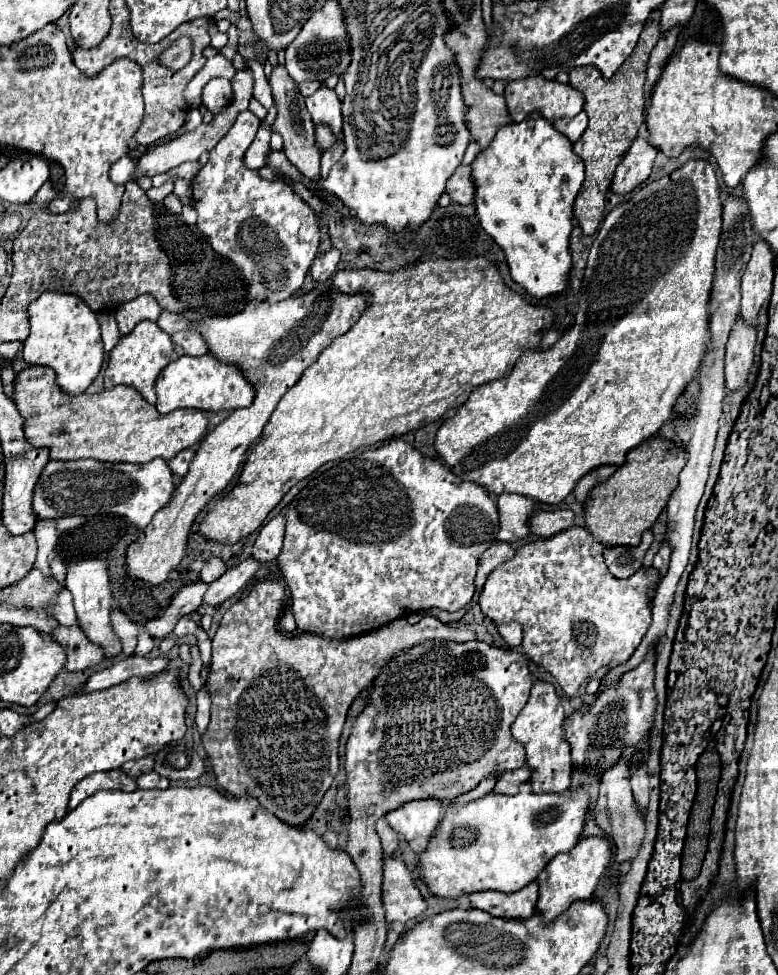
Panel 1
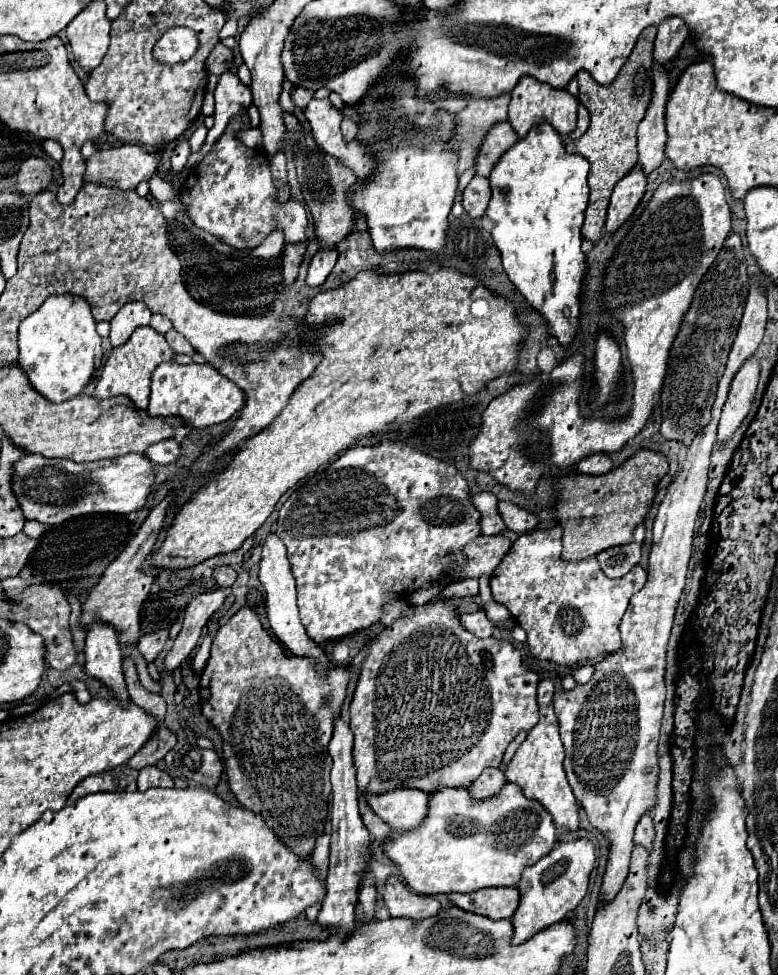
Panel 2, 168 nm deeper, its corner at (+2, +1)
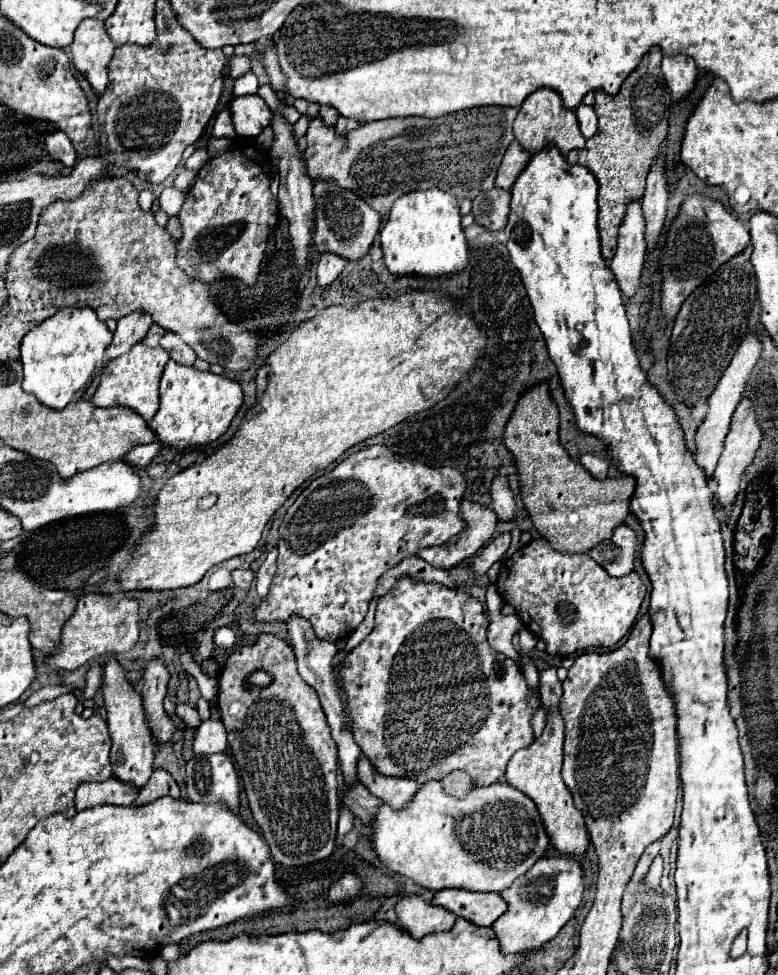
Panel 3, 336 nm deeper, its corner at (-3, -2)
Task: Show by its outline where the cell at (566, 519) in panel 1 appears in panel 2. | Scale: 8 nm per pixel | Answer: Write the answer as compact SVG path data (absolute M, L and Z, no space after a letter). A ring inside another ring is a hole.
M498 501L498 511L500 511L500 517L506 523L506 527L518 535L532 531L538 523L530 511L520 509L518 505L514 505L510 501Z

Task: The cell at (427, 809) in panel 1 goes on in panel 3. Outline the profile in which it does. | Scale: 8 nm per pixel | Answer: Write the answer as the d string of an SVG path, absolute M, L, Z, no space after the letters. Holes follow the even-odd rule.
M361 756L357 766L359 782L381 802L389 804L393 810L403 810L421 788L417 782L411 782L409 778L383 778L381 774L375 774L375 768L371 762Z

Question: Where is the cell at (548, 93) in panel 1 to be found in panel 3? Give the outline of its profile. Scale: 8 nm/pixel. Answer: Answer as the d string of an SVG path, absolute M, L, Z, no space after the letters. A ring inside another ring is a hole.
M537 88L535 92L531 92L525 98L525 102L521 104L519 114L515 118L513 130L515 130L515 140L529 154L539 152L547 144L555 144L563 156L567 156L567 152L573 150L573 148L583 148L585 146L585 138L583 138L583 134L579 130L575 110L565 108L561 96L551 88Z

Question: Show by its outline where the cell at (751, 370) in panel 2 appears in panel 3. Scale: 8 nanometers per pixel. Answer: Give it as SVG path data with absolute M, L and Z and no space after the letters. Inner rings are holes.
M743 398L733 414L733 420L731 420L731 430L725 438L725 448L719 456L719 462L717 462L717 468L713 472L713 480L717 482L717 498L723 506L727 506L727 516L729 516L729 510L731 510L731 504L739 492L739 480L743 476L743 470L751 464L757 448L759 448L759 440L761 440L761 428L759 428L759 422L757 422L757 416L755 416L755 408L753 408L753 402L751 398Z

